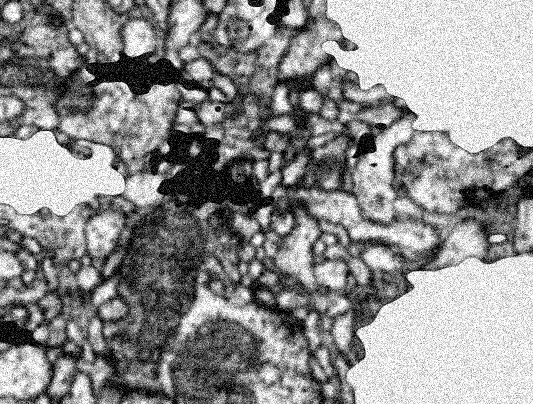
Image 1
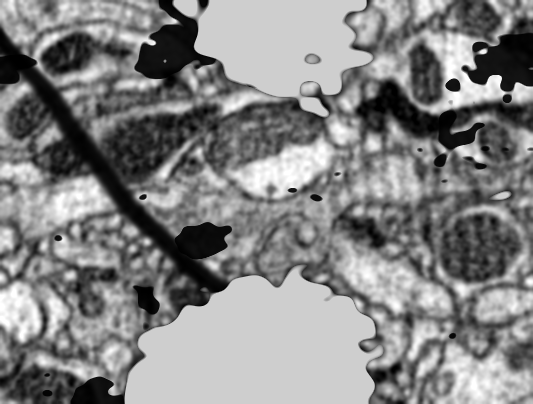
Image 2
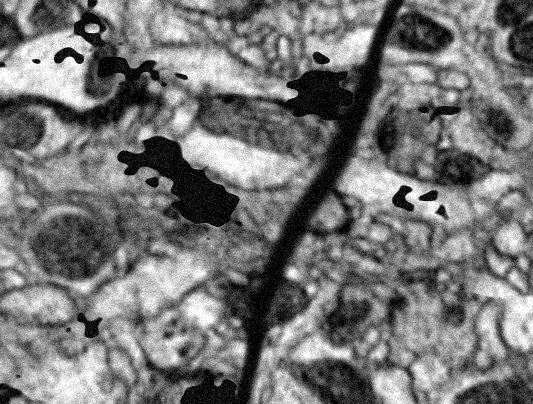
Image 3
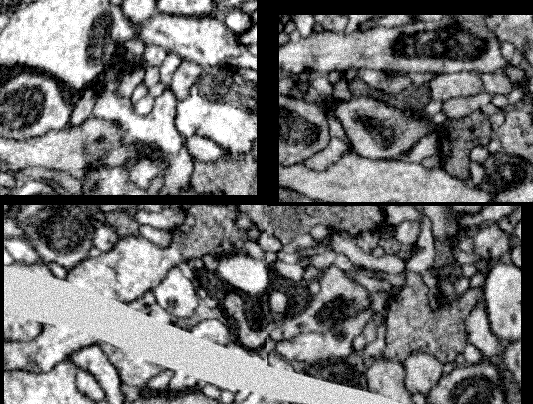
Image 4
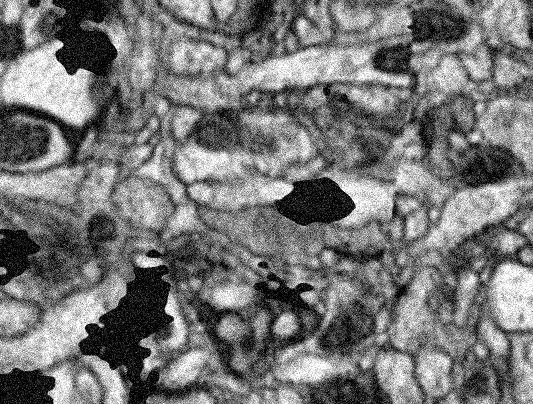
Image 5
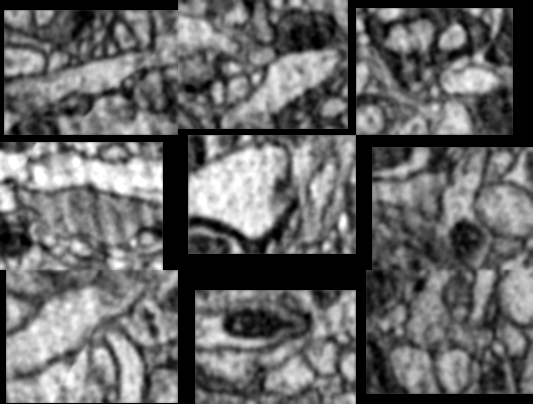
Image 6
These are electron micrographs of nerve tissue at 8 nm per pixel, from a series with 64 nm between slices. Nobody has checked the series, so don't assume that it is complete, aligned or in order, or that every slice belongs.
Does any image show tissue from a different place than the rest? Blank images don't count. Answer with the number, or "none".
1

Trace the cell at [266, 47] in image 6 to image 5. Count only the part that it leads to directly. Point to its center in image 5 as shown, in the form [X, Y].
[437, 197]

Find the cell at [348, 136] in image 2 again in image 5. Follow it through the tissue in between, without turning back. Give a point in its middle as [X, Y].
[187, 118]

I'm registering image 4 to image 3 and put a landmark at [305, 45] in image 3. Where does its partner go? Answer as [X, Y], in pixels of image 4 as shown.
[316, 42]

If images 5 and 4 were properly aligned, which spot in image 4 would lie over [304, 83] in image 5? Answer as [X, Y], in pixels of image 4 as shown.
[322, 68]

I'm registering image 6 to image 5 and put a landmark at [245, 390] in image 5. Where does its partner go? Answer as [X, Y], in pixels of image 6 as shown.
[412, 102]

